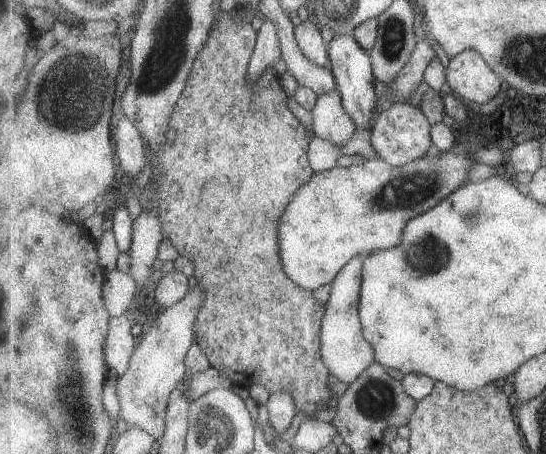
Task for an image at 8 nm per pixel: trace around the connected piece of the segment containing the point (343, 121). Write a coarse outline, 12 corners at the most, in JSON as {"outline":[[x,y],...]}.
{"outline":[[338,88],[319,96],[314,135],[336,145],[359,132]]}

